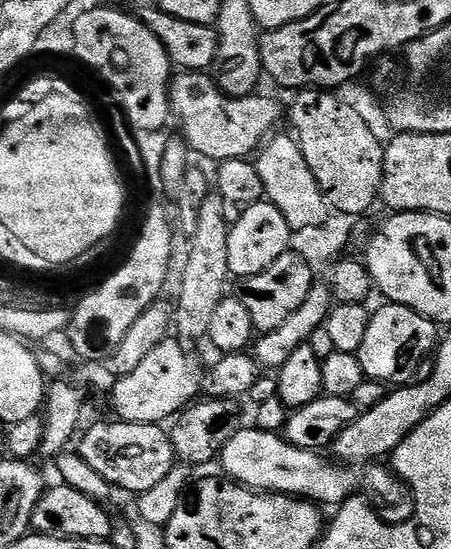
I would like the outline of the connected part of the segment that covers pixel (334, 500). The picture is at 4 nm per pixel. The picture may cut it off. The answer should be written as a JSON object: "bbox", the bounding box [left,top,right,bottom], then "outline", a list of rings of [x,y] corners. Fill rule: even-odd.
{"bbox":[219,426,413,524],"outline":[[[245,426],[225,444],[219,465],[228,479],[244,484],[254,492],[275,492],[282,496],[304,498],[321,506],[340,506],[350,496],[360,493],[376,508],[378,516],[386,524],[405,524],[413,519],[413,491],[392,467],[381,462],[370,462],[361,467],[342,466],[321,456],[324,455],[320,451],[303,450],[289,443],[284,435],[264,432],[256,426]]]}

